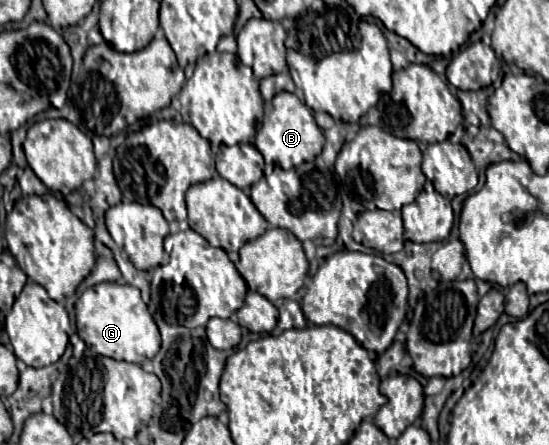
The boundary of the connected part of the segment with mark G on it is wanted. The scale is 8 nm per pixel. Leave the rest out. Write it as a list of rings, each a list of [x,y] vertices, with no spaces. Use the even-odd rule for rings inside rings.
[[[101,282],[97,286],[87,288],[77,304],[75,304],[75,320],[77,332],[91,350],[101,356],[109,356],[113,360],[125,360],[133,364],[141,364],[143,360],[151,360],[161,346],[161,336],[155,320],[151,318],[147,304],[141,300],[137,288],[129,284]]]

